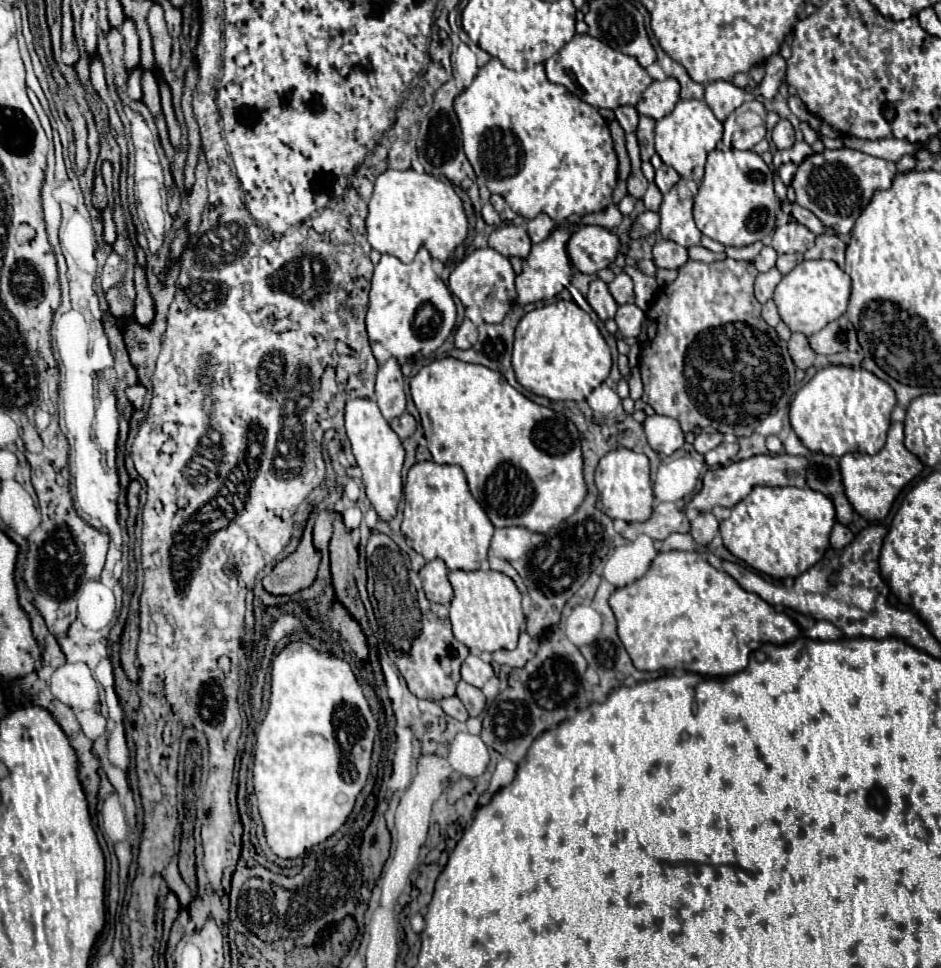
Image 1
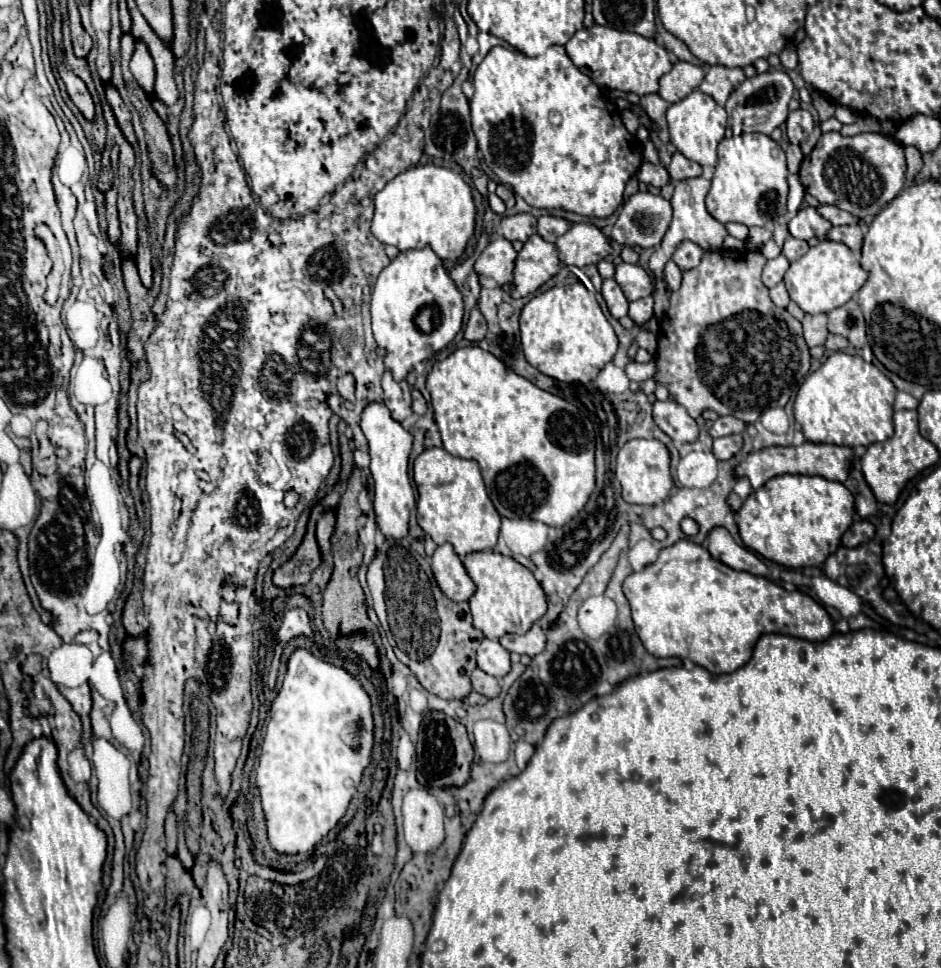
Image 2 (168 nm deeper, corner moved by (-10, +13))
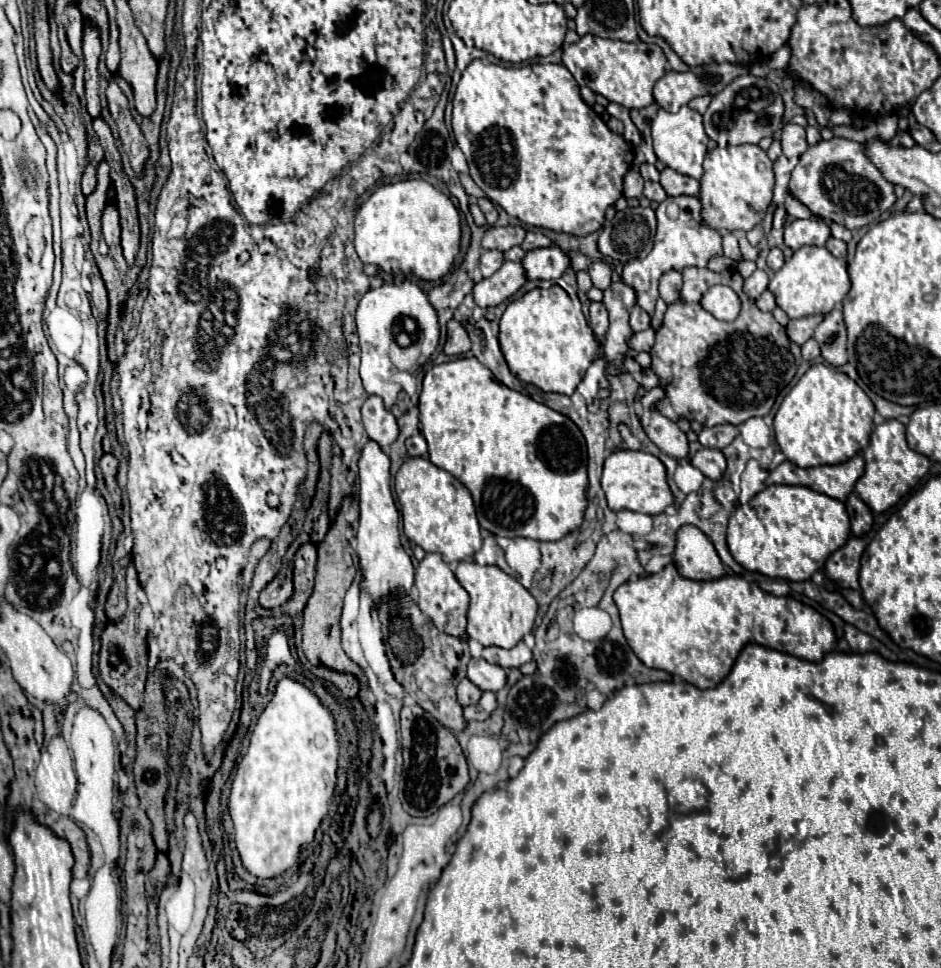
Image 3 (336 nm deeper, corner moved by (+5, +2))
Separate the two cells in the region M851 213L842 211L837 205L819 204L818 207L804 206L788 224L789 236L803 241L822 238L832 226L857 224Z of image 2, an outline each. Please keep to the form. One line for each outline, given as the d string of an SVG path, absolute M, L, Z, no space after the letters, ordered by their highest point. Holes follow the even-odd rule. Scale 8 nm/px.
M819 204L815 209L819 215L822 215L824 219L830 221L832 226L859 223L856 217L853 217L851 213L847 213L847 211L842 211L837 205Z
M804 206L788 224L789 236L803 241L812 238L822 238L832 228L832 223L816 212L815 207Z

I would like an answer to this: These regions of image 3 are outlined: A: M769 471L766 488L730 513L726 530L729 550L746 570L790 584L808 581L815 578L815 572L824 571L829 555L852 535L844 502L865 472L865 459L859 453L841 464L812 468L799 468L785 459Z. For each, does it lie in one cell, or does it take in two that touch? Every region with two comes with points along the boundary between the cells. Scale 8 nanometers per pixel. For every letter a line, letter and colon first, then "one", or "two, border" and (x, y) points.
A: two, border (766, 485), (804, 485), (838, 499), (843, 503)

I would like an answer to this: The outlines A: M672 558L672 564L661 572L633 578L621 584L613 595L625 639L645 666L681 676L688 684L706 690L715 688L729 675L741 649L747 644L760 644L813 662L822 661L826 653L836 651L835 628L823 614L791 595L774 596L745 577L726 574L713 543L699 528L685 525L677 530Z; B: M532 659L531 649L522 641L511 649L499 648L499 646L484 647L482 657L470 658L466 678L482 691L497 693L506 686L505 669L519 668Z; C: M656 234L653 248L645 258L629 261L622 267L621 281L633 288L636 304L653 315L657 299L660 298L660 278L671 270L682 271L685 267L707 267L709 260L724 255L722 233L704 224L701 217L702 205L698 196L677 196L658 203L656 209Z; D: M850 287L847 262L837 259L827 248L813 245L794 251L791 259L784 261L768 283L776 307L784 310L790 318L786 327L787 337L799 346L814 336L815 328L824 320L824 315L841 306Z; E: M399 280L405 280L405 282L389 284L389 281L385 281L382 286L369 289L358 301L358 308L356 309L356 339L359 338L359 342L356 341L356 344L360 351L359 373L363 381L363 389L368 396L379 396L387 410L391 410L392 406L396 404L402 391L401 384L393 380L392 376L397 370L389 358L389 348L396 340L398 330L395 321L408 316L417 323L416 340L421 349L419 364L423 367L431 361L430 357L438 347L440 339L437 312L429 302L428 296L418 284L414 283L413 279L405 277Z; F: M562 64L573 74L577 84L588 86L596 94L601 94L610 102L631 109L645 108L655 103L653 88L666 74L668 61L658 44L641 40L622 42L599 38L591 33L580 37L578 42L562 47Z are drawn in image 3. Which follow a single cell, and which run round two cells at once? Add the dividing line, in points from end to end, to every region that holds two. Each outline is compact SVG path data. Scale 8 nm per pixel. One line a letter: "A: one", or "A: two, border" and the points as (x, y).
A: two, border (672, 562), (682, 575), (690, 579), (715, 579), (726, 574)
B: two, border (482, 658), (490, 663), (496, 663), (504, 669)
C: one
D: two, border (823, 315), (813, 314), (790, 319)
E: one
F: one

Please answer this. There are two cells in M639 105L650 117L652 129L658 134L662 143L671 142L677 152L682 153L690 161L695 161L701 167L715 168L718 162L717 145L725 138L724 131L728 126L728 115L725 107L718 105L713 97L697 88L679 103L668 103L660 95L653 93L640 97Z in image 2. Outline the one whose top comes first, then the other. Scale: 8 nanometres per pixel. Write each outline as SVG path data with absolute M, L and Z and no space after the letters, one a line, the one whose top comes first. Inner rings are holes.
M697 88L679 103L670 104L666 118L669 142L678 150L677 152L701 167L715 168L718 162L717 145L725 138L724 131L728 126L725 107L718 105L713 97Z
M657 93L644 95L639 99L639 105L646 115L650 117L652 123L652 129L660 137L660 141L664 144L669 143L669 130L667 126L666 114L670 108L670 104L667 101L664 101L660 95Z

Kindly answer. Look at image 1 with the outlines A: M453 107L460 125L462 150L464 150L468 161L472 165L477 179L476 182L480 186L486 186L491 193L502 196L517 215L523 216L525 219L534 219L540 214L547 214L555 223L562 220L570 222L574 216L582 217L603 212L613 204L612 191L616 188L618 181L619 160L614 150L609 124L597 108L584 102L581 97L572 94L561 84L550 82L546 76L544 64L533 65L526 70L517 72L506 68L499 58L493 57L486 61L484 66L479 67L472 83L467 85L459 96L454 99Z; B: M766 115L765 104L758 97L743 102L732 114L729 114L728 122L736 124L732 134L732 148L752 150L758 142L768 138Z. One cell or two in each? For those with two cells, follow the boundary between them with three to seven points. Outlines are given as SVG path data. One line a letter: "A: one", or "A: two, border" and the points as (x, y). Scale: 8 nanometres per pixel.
A: one
B: one

